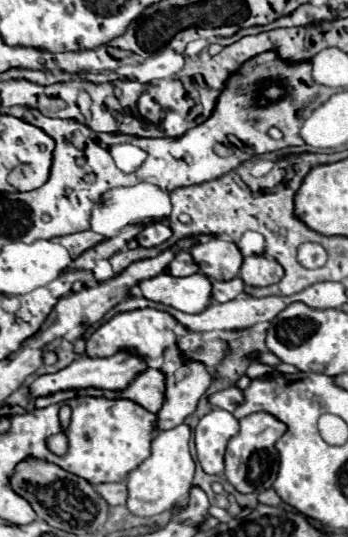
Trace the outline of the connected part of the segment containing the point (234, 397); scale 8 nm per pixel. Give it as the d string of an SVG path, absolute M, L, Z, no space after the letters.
M233 386L233 388L225 388L225 390L221 390L221 392L211 394L207 400L209 400L209 404L211 404L213 408L223 408L223 410L233 412L235 406L243 400L243 394L241 394L239 388Z

